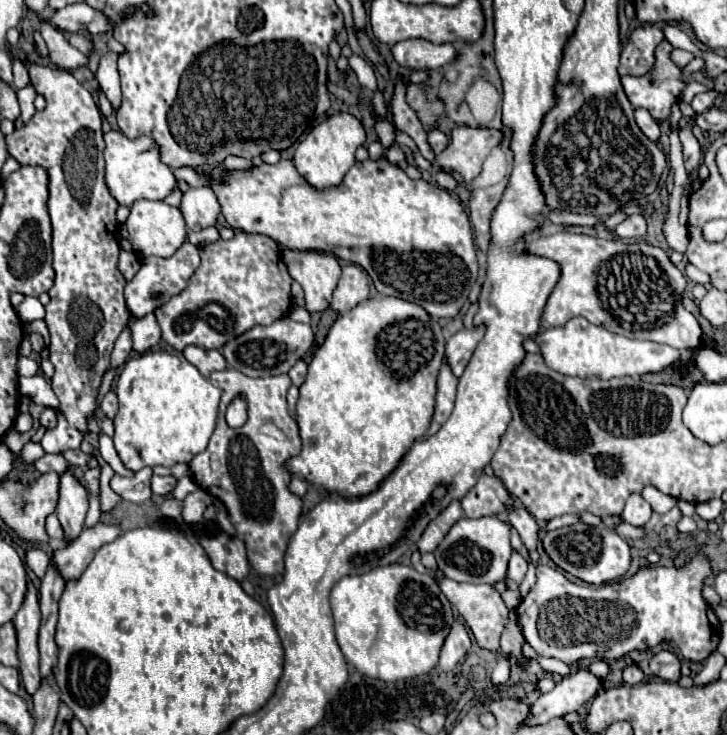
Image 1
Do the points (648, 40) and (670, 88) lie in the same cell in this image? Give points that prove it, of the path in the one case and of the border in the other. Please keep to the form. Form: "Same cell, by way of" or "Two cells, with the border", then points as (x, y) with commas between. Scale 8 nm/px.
Two cells, with the border (620, 76), (641, 76), (649, 73), (655, 64), (655, 49), (661, 41), (665, 40)

